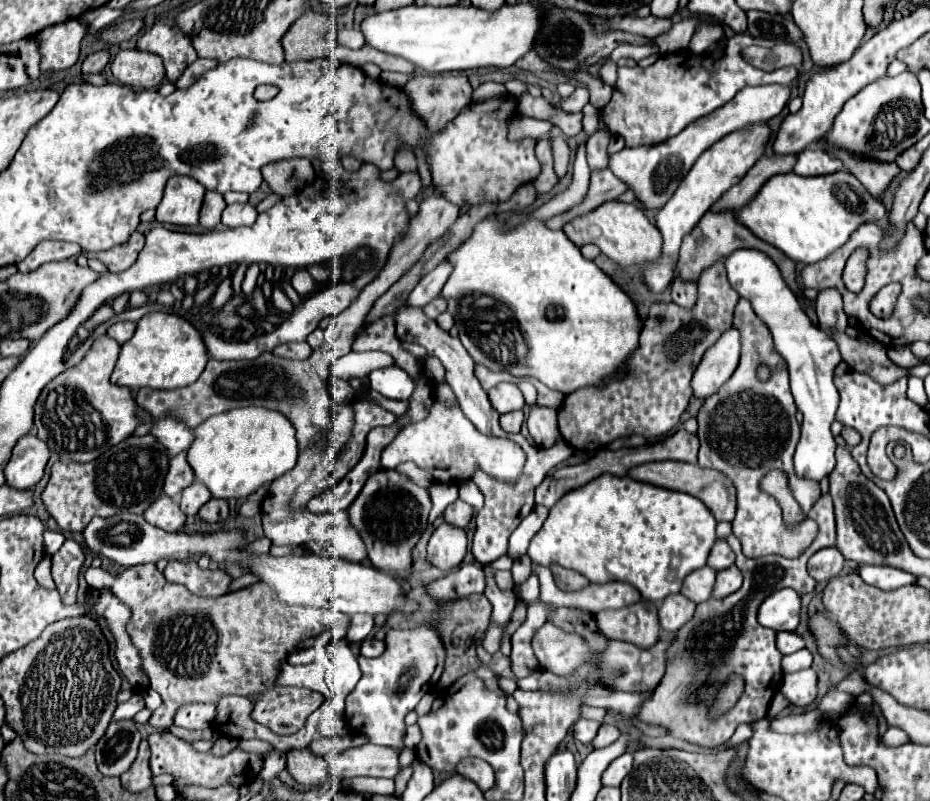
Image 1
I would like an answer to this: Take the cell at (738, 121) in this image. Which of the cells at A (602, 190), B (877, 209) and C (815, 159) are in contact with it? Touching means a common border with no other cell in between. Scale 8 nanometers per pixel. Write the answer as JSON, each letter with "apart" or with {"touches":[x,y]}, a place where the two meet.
{"A":{"touches":[618,177]},"B":"apart","C":"apart"}

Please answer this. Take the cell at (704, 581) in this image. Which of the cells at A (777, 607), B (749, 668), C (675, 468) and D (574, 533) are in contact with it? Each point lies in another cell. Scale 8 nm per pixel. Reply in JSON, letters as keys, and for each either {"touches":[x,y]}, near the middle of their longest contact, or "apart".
{"A":"apart","B":{"touches":[704,600]},"C":"apart","D":{"touches":[688,574]}}

